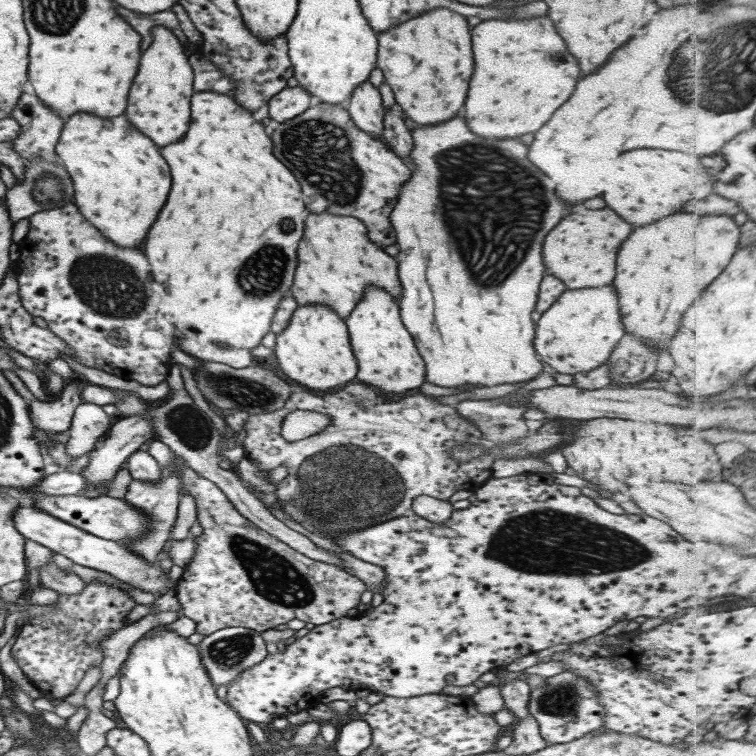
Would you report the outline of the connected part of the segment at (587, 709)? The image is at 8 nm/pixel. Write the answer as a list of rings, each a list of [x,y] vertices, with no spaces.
[[[562,671],[545,677],[541,686],[530,689],[527,713],[535,720],[541,740],[546,745],[564,744],[601,729],[603,706],[595,696],[592,684],[585,677]]]

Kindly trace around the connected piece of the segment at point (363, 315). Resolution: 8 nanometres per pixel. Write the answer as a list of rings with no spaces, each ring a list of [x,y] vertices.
[[[367,286],[363,300],[357,301],[344,320],[351,352],[357,364],[355,380],[364,382],[385,395],[405,395],[423,384],[425,368],[413,338],[401,322],[398,302],[385,290]]]

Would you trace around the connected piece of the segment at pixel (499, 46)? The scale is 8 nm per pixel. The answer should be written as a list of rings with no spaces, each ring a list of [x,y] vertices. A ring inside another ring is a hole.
[[[547,16],[531,20],[483,20],[471,30],[473,74],[465,98],[465,122],[483,138],[517,138],[535,132],[571,96],[579,68]]]

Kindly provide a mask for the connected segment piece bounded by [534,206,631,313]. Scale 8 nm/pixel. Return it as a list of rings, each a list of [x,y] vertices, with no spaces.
[[[575,206],[575,212],[565,216],[543,240],[543,252],[541,252],[543,264],[547,268],[547,274],[555,274],[555,276],[543,276],[539,284],[534,311],[542,313],[547,310],[566,289],[583,290],[611,285],[615,274],[617,248],[623,242],[623,238],[629,236],[629,232],[631,232],[631,226],[623,222],[609,208],[585,210],[581,206]]]

